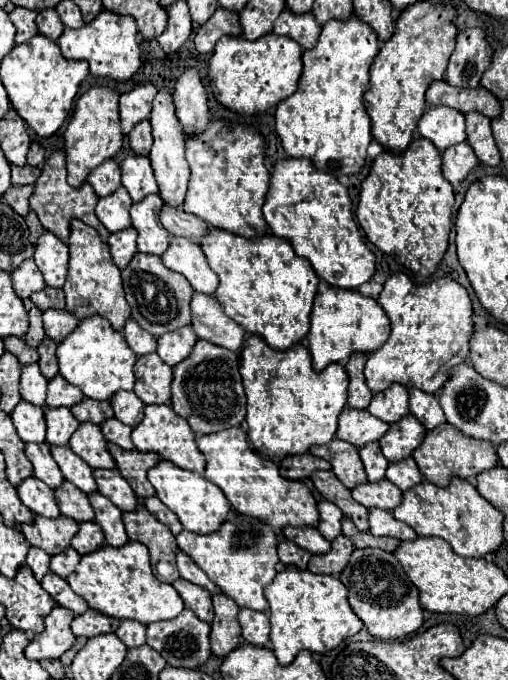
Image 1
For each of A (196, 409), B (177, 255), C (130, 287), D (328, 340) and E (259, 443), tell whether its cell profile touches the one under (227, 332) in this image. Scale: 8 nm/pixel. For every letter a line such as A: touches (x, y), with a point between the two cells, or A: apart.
A: touches (218, 345)
B: touches (202, 291)
C: touches (189, 309)
D: apart
E: touches (242, 343)

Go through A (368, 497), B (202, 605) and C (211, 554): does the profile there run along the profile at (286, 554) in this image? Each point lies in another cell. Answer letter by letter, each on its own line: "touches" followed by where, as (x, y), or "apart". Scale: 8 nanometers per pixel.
A: apart
B: apart
C: touches (277, 552)

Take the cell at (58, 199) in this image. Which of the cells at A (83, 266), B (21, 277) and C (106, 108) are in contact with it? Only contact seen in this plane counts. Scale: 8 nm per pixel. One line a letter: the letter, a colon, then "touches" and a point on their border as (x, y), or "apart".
A: touches (85, 224)
B: apart
C: touches (66, 173)

